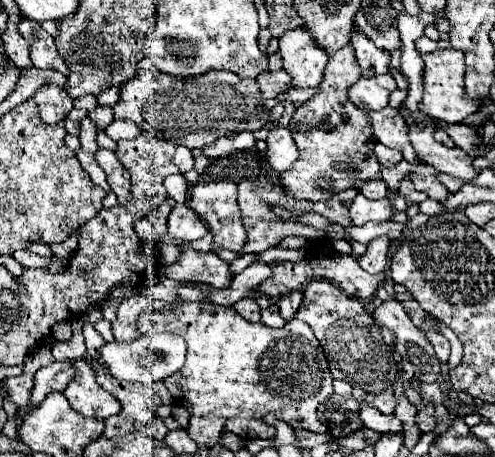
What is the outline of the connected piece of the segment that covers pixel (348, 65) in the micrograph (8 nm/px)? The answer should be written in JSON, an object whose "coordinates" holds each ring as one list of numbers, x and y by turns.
{"coordinates":[[346,44,330,56,320,90,296,108,288,128,298,146,298,160,280,176,280,186,288,196,310,202,328,200,346,188,360,188,354,184,374,180,380,172,380,162,374,156,375,136,371,124,365,111,348,100,348,88,360,78,362,68,356,60,354,48]]}

